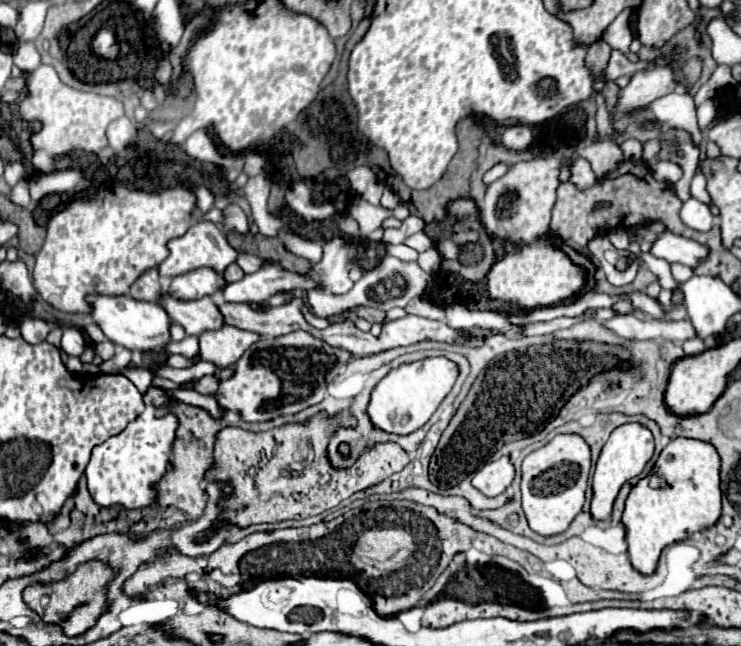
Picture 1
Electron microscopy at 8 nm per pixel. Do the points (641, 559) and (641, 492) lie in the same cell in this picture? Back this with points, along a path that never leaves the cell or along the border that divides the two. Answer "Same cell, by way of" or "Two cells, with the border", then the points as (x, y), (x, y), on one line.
Same cell, by way of (646, 527)

